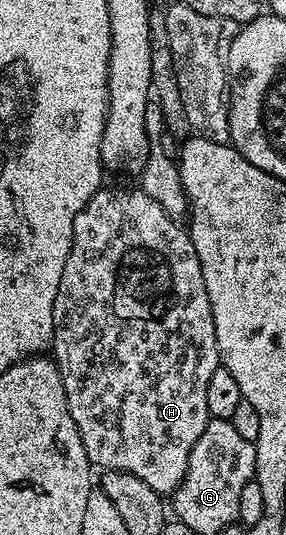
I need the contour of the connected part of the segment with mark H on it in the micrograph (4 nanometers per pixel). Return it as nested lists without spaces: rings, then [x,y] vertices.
[[[100,187],[93,194],[73,223],[73,243],[69,247],[69,259],[65,259],[65,271],[61,271],[61,287],[57,287],[57,299],[53,299],[55,335],[51,339],[50,348],[55,349],[53,360],[65,387],[69,415],[73,415],[73,423],[77,423],[85,455],[92,466],[99,468],[100,465],[100,470],[103,471],[129,471],[129,475],[137,475],[137,479],[149,483],[149,487],[153,487],[153,491],[160,495],[171,495],[183,481],[185,471],[189,467],[189,451],[193,451],[193,443],[201,439],[201,431],[205,431],[207,426],[209,414],[205,403],[205,390],[209,387],[213,371],[221,365],[217,335],[213,327],[213,311],[209,307],[209,291],[205,291],[201,259],[197,259],[190,232],[184,226],[182,229],[179,226],[182,224],[169,216],[161,207],[161,203],[153,203],[153,199],[149,199],[149,195],[145,195],[142,188],[107,188]]]

